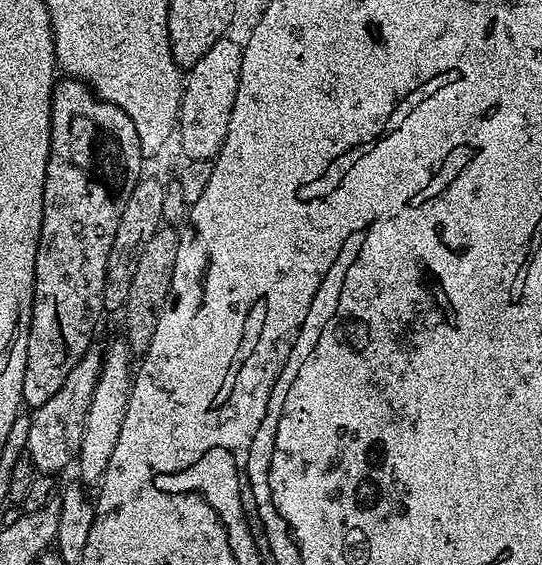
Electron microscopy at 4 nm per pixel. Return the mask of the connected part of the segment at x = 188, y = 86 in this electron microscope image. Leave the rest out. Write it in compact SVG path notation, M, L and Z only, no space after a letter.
M233 36L220 38L194 66L188 67L183 82L181 112L179 115L179 138L186 159L216 159L227 140L231 128L231 116L241 83L241 69L245 47Z

